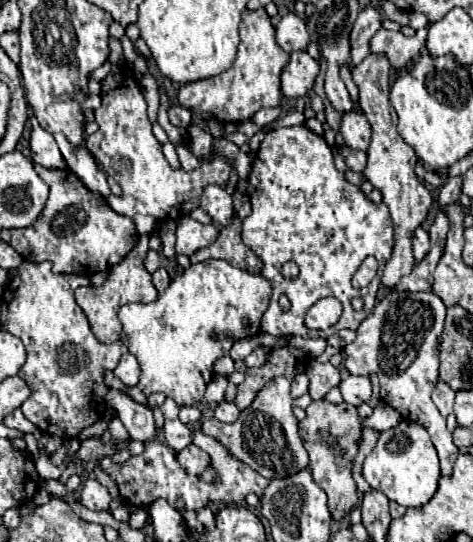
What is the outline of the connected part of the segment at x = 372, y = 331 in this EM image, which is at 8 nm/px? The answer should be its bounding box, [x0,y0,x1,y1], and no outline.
[345,290,457,476]

